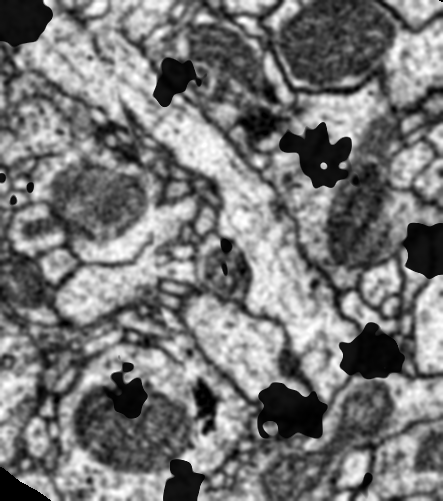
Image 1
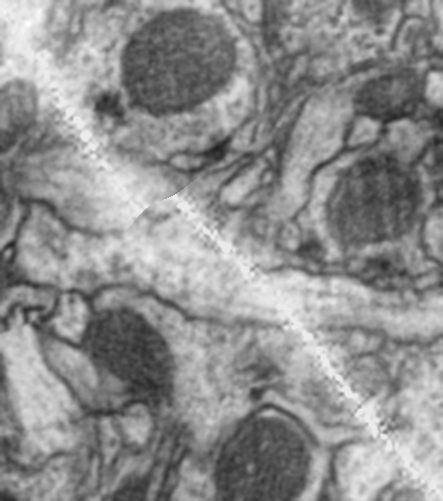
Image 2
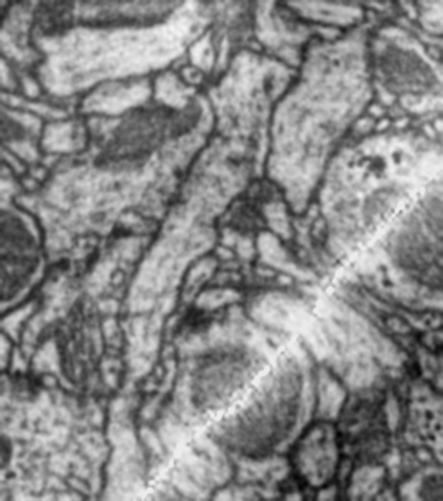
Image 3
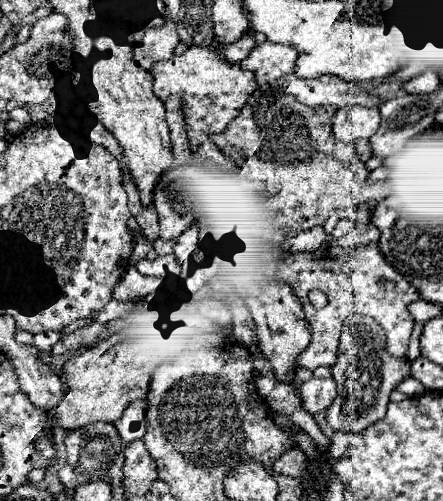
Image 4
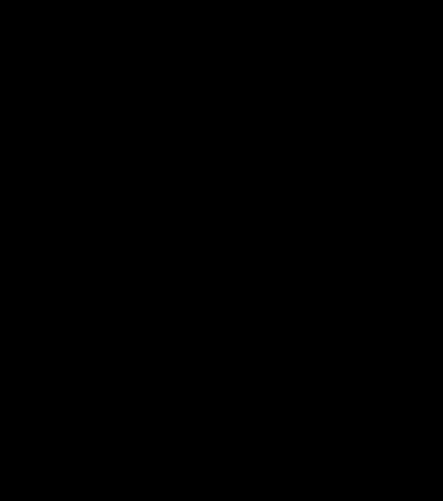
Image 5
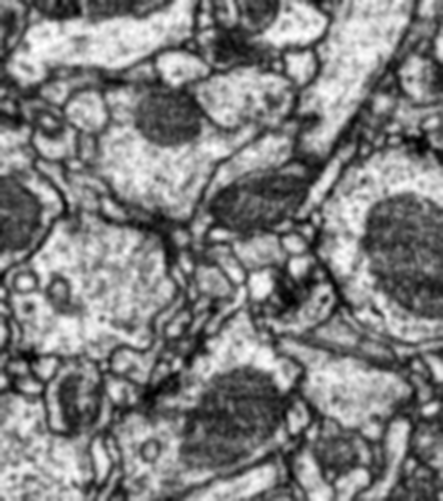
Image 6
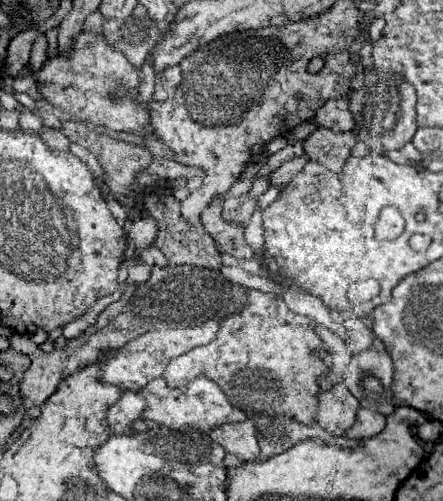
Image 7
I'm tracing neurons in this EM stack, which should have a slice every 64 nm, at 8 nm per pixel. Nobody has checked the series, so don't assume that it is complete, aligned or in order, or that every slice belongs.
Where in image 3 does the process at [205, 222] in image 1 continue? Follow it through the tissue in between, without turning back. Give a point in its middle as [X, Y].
[199, 276]

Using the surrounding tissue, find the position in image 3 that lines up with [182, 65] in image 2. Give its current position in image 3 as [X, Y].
[415, 229]

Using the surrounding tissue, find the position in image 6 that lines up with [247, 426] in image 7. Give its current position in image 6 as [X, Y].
[175, 79]

